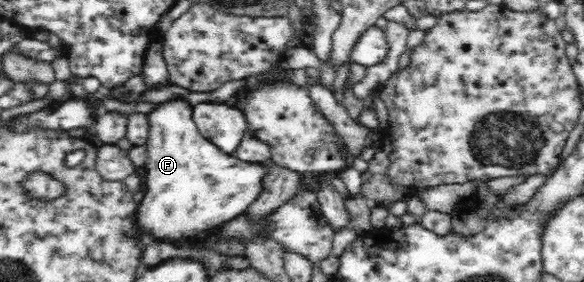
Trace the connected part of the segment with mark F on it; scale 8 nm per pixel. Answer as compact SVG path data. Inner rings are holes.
M175 98L156 105L156 107L149 113L150 119L150 137L147 138L145 147L147 148L146 156L146 180L144 180L144 198L142 202L137 205L135 210L135 224L134 233L137 233L137 238L146 242L149 238L156 238L160 242L176 243L180 240L186 242L186 238L194 238L194 236L205 236L222 223L228 222L231 218L234 218L237 214L247 210L258 195L262 194L262 180L264 180L264 169L262 164L248 163L239 160L237 157L222 153L209 139L202 137L202 134L198 131L194 120L192 119L192 106L188 101L182 98Z

